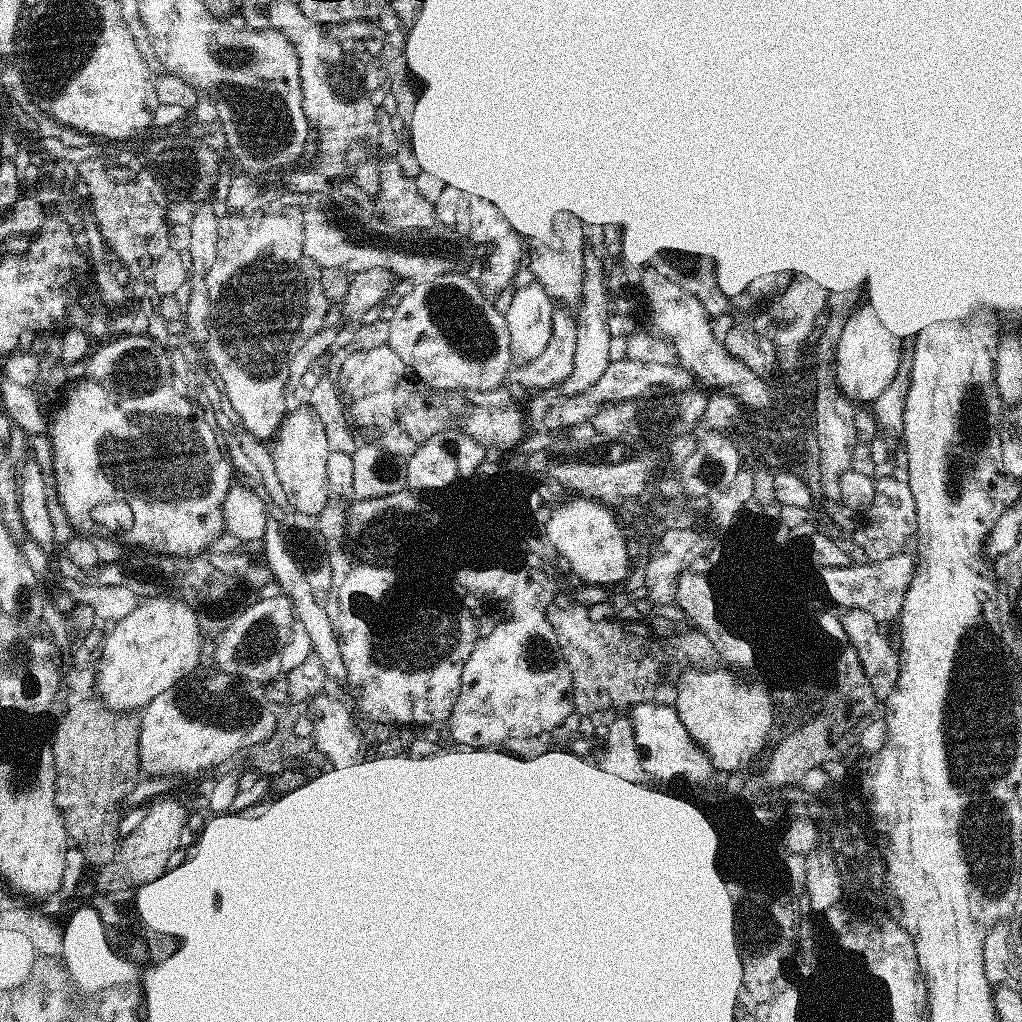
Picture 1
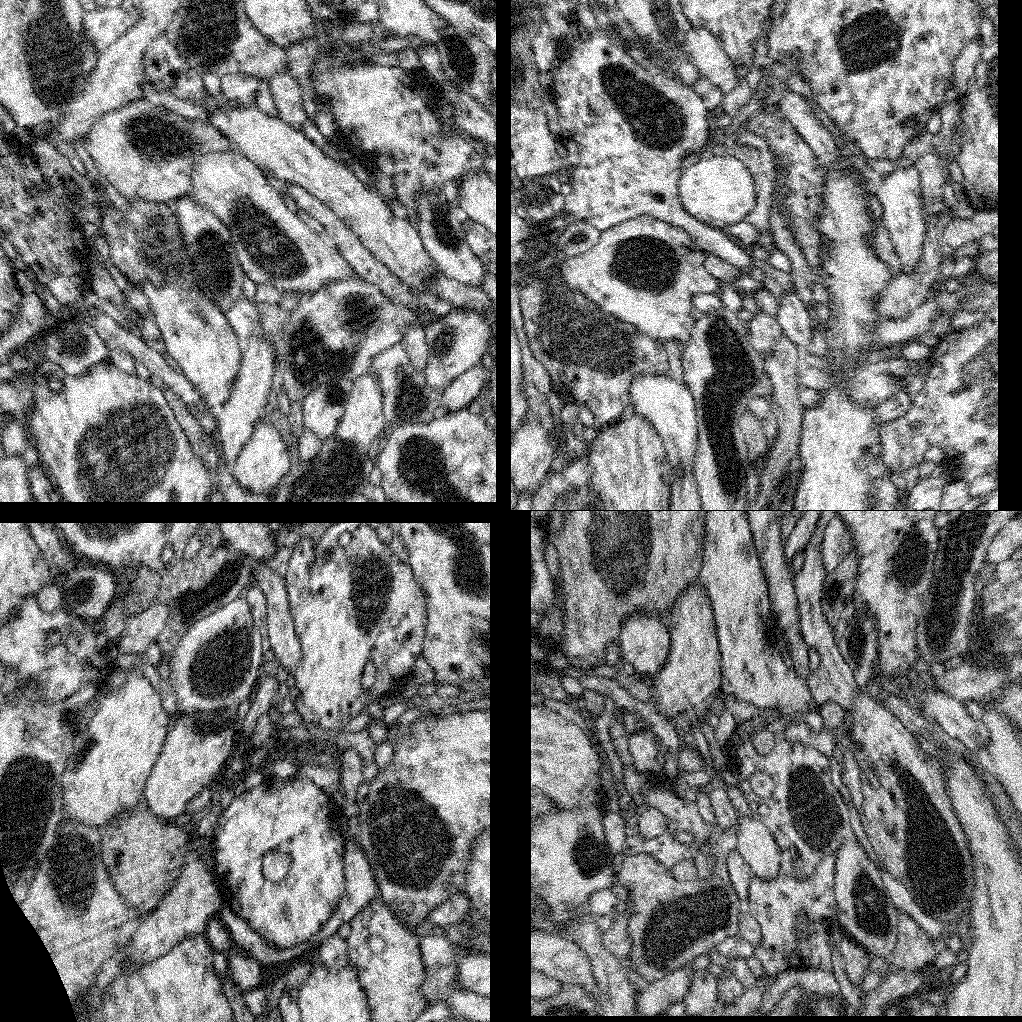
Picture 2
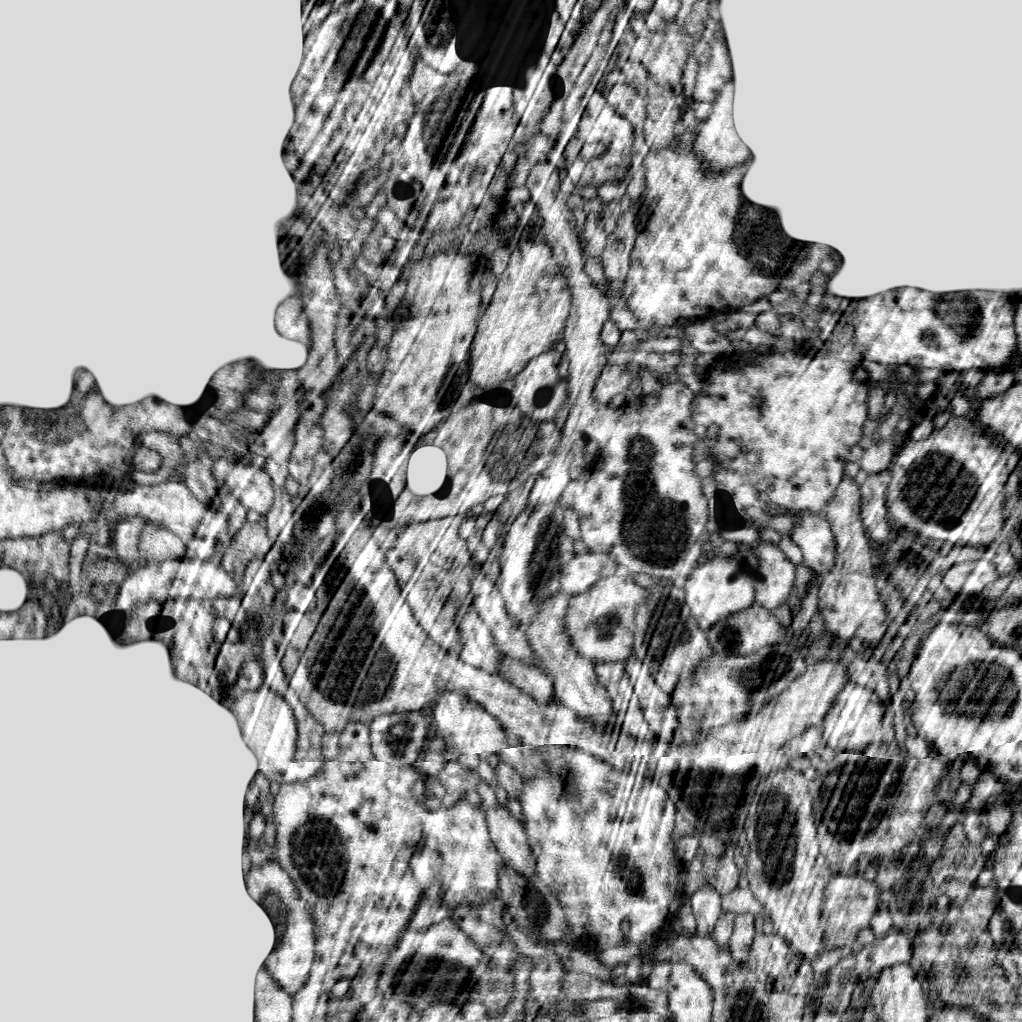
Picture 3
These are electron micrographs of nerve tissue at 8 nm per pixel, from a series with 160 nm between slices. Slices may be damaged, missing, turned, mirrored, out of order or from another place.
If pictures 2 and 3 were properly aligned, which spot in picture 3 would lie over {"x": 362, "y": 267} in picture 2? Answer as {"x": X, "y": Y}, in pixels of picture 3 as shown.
{"x": 667, "y": 751}

